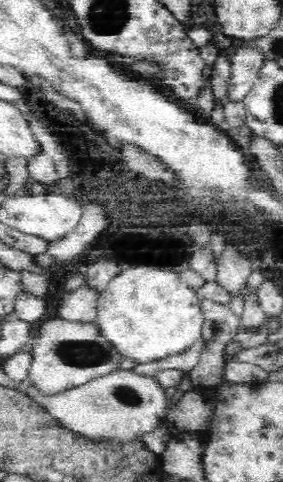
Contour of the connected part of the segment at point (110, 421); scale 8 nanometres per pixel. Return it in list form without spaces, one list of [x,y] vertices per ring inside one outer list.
[[[114,372],[83,386],[50,395],[44,395],[38,390],[29,377],[15,382],[14,388],[44,408],[66,431],[84,434],[88,439],[135,440],[144,432],[165,425],[161,418],[167,402],[165,390],[152,378],[138,376],[134,372]]]

